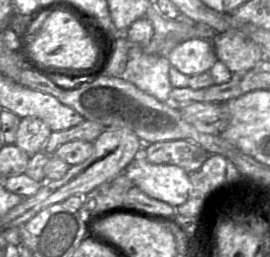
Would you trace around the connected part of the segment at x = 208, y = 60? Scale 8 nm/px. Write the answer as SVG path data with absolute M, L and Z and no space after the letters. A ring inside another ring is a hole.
M191 38L177 45L167 56L170 65L193 76L209 72L218 60L209 39Z

